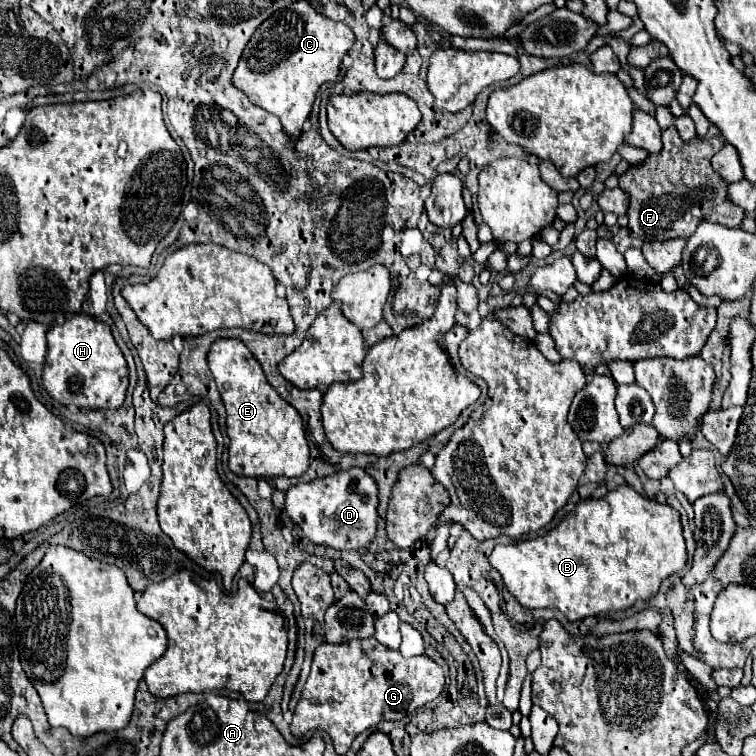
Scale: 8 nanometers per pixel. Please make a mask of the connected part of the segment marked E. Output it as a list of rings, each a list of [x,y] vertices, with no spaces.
[[[219,338],[219,340],[213,342],[207,360],[209,360],[209,370],[213,372],[215,382],[217,382],[217,390],[219,390],[219,394],[221,394],[223,402],[225,402],[225,408],[227,408],[227,436],[229,436],[229,440],[231,440],[231,442],[229,442],[229,468],[231,468],[235,474],[239,474],[239,476],[253,476],[253,478],[277,478],[277,476],[287,476],[287,478],[291,478],[291,476],[303,476],[303,474],[307,472],[307,468],[309,468],[309,444],[307,444],[307,440],[305,440],[305,430],[303,430],[301,416],[299,416],[299,412],[297,412],[289,402],[281,400],[281,396],[277,394],[277,390],[267,382],[267,376],[265,376],[261,364],[257,362],[257,358],[251,354],[251,350],[249,350],[241,340],[237,340],[237,338]]]

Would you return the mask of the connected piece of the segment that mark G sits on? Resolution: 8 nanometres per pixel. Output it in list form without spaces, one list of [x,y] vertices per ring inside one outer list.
[[[375,638],[351,640],[347,644],[323,642],[315,650],[309,680],[293,714],[291,732],[301,738],[309,730],[325,730],[335,750],[345,754],[363,730],[383,720],[403,720],[413,710],[435,700],[443,688],[443,668],[425,654],[405,658],[399,650],[385,648]]]

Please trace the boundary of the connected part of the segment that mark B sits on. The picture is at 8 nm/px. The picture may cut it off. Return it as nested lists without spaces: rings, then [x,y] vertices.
[[[629,484],[607,492],[603,498],[581,500],[557,528],[533,540],[523,540],[511,546],[495,546],[489,562],[503,576],[509,592],[525,608],[557,608],[567,620],[583,620],[587,616],[619,612],[631,608],[639,598],[649,600],[657,594],[661,582],[683,570],[687,562],[683,528],[679,512],[669,504],[659,504],[641,496]]]

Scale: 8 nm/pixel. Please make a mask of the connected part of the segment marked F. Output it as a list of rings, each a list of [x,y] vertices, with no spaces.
[[[675,128],[663,130],[663,150],[659,154],[649,154],[639,166],[631,166],[619,176],[619,188],[631,196],[629,204],[629,234],[645,242],[689,238],[701,220],[717,222],[729,228],[737,228],[745,212],[727,200],[727,184],[713,172],[711,158],[723,148],[719,136],[693,138],[689,142],[681,140]]]

